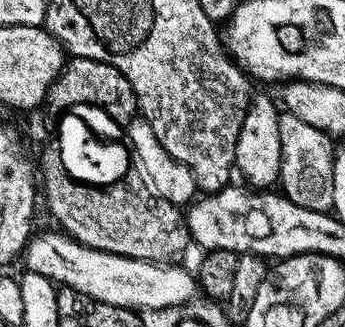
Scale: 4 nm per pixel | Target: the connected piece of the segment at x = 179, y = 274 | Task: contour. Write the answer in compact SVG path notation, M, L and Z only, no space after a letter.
M63 231L55 232L37 232L24 246L22 261L24 259L23 268L27 272L46 275L57 286L133 311L184 307L197 296L198 285L193 274L179 269L179 264L119 257L80 245Z

